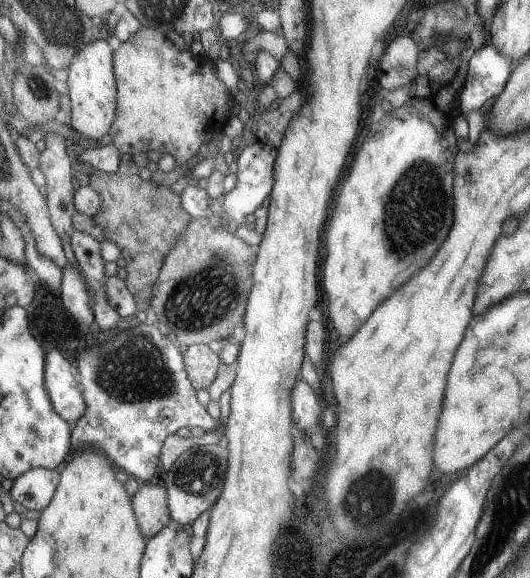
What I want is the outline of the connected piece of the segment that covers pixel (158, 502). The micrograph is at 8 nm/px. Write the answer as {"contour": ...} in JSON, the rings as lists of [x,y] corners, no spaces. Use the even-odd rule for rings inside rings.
{"contour":[[[142,482],[133,496],[133,509],[139,518],[140,530],[151,539],[171,522],[167,508],[168,494],[163,482]]]}

